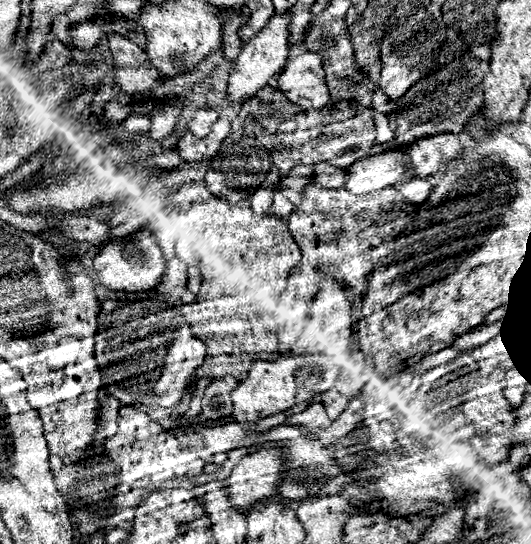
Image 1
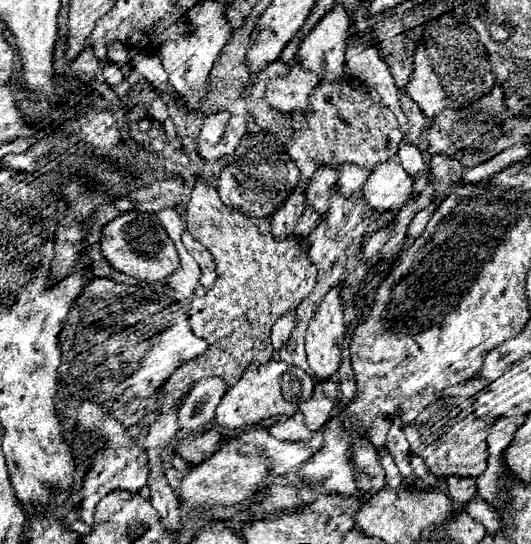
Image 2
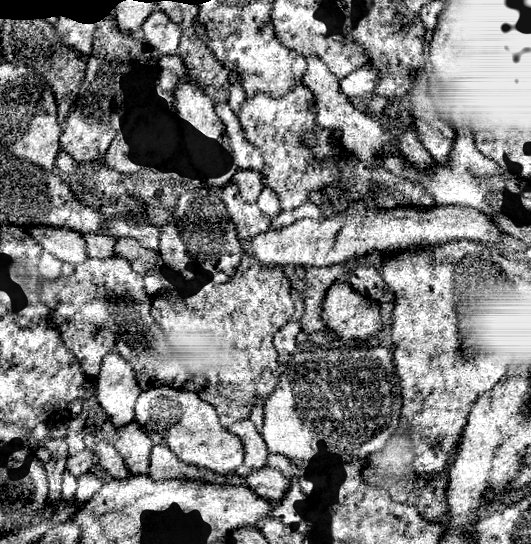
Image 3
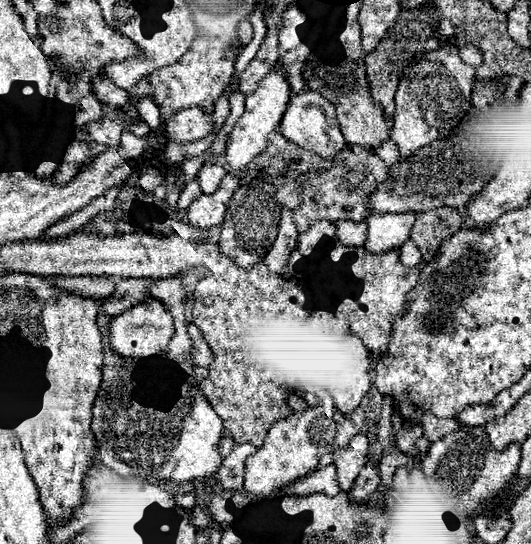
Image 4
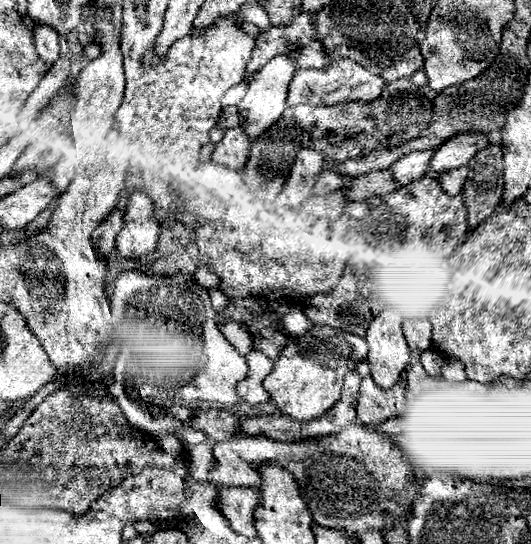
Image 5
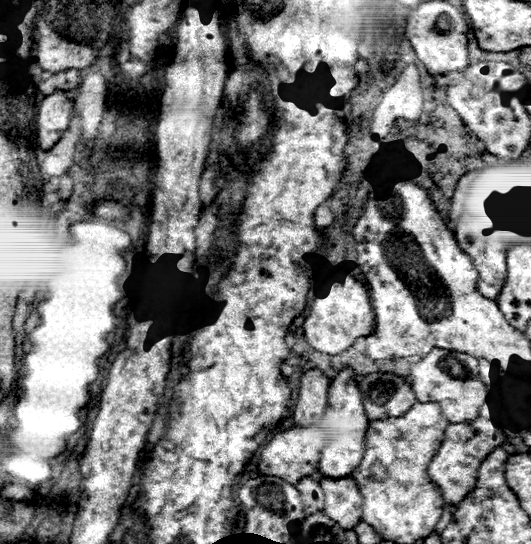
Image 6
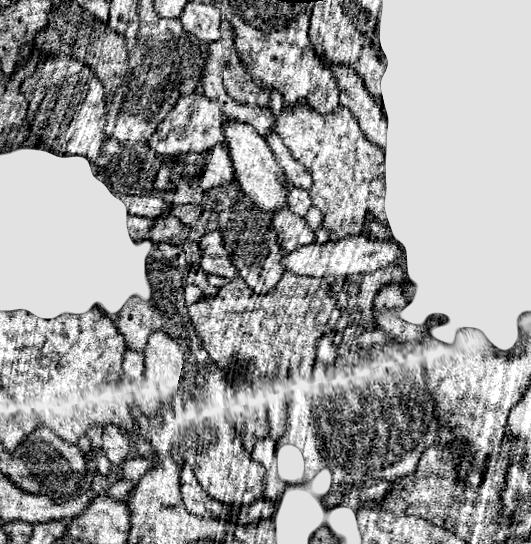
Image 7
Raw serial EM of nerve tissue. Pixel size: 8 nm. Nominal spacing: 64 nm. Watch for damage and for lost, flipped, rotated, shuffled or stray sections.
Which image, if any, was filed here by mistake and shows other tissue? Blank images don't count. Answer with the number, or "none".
6

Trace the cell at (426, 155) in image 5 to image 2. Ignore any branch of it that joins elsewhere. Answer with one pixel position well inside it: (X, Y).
(351, 182)

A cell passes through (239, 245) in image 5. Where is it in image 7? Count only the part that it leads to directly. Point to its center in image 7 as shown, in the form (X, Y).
(268, 335)

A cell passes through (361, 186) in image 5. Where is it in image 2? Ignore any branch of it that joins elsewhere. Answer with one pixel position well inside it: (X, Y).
(318, 192)

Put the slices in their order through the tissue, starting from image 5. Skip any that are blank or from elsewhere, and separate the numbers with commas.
5, 7, 3, 4, 1, 2

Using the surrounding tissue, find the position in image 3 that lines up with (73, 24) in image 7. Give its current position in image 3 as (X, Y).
(25, 26)

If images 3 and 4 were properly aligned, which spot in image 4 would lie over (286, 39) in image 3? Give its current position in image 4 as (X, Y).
(172, 52)

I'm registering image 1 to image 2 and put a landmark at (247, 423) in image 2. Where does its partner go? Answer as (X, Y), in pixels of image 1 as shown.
(270, 416)

